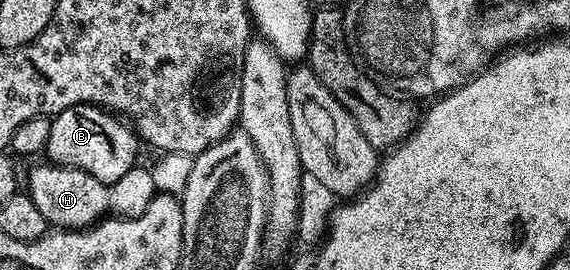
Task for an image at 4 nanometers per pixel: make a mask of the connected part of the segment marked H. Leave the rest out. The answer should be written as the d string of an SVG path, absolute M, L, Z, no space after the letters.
M42 162L28 173L25 191L30 195L33 205L37 205L37 209L41 209L41 217L45 217L47 224L55 229L93 227L100 219L108 218L110 215L124 219L136 219L141 217L141 213L145 213L145 209L149 209L149 201L153 201L157 194L151 172L143 165L129 169L129 173L125 173L125 177L121 177L116 183L102 183L97 181L97 177L76 167L61 167L58 163Z

